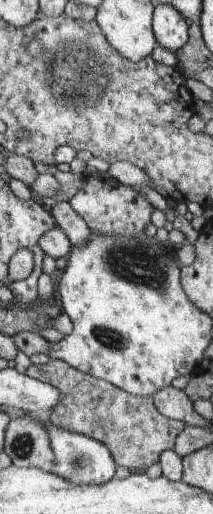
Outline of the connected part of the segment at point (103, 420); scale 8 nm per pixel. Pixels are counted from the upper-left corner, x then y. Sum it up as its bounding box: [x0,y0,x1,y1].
[25,359,186,472]

